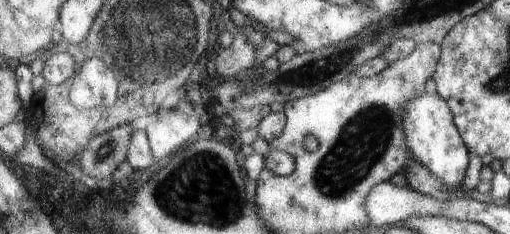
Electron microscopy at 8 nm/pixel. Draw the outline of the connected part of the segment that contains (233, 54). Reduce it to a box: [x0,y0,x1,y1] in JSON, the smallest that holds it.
[216,28,258,80]

